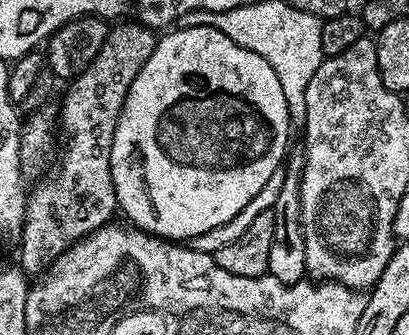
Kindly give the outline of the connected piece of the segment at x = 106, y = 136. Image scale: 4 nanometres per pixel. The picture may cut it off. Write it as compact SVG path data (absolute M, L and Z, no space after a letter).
M138 22L116 23L108 31L105 46L101 46L97 58L93 58L87 69L66 85L63 132L67 135L67 149L63 152L63 165L48 184L30 189L23 238L17 245L18 263L28 277L35 278L46 272L62 252L103 225L112 223L114 216L111 215L117 212L111 173L113 134L129 86L133 86L133 78L141 74L141 66L149 62L156 39L152 29Z

